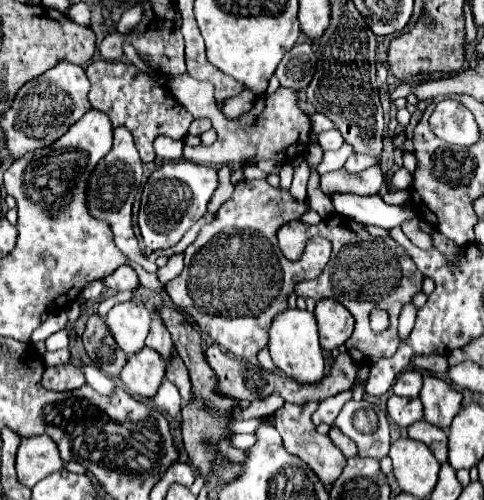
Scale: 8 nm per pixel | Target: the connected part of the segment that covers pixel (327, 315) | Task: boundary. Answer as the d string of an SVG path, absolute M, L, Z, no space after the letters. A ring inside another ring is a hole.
M322 299L316 303L314 317L318 321L320 345L324 351L332 351L340 347L354 331L354 317L342 303L334 299Z

